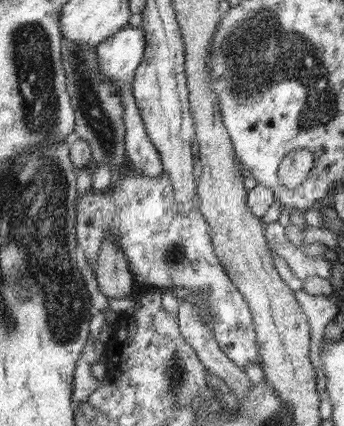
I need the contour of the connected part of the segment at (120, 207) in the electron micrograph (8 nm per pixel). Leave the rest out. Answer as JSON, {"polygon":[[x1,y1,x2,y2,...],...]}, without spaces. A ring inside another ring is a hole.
{"polygon":[[129,163,124,167,124,172,120,178,112,185,112,192,86,192,80,195,80,203,77,206,77,241,81,244,81,249,85,254,86,261,91,267,96,265,96,258,100,253,104,239,112,233,118,239,118,245,125,254,130,272,133,274,135,283,143,287,163,288,171,290,173,287,189,289,189,291,204,291,206,298,203,305,209,307,211,314,211,330,217,340,221,351,243,368,246,365,261,365,260,348,256,343,256,331,248,300,244,294,236,287,236,284,227,277,228,272,223,271,223,267,213,253,211,245,211,227,205,223,203,213,191,212,189,215,181,215,174,198,174,189,169,176,163,172,157,178,150,178,140,169]]}

